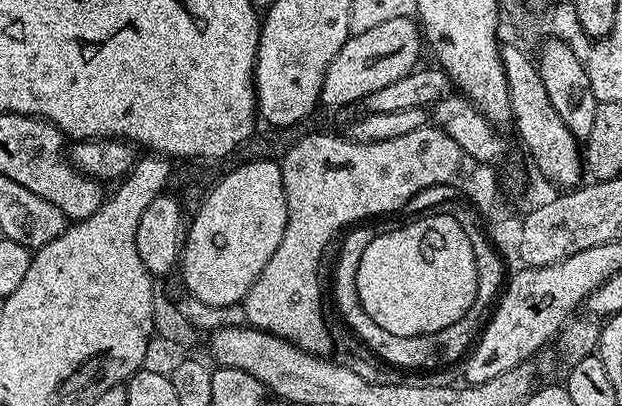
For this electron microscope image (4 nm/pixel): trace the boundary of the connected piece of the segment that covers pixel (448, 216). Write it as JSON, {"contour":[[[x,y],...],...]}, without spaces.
{"contour":[[[453,212],[434,213],[431,217],[422,217],[419,221],[414,221],[411,225],[402,225],[399,229],[390,229],[387,233],[374,235],[368,243],[362,256],[359,259],[359,270],[356,271],[356,291],[359,292],[360,303],[364,311],[376,323],[376,327],[384,327],[384,331],[390,331],[392,335],[412,335],[413,337],[424,337],[427,335],[437,335],[444,327],[456,323],[472,307],[472,299],[476,299],[476,259],[472,255],[472,247],[468,243],[468,235],[464,235],[464,227],[456,223]]]}

